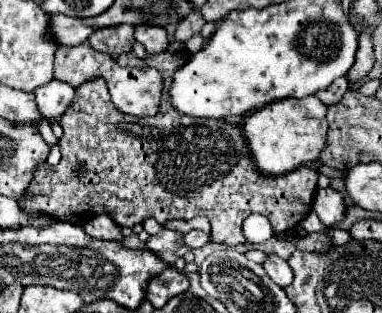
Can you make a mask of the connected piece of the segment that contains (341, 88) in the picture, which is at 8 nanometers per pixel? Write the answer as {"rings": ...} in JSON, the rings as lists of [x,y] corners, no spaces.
{"rings":[[[343,76],[343,78],[339,78],[337,82],[333,82],[329,88],[323,88],[321,92],[317,92],[315,96],[317,96],[323,104],[331,106],[331,104],[335,104],[335,102],[341,100],[341,96],[347,92],[347,88],[349,88],[349,78]]]}

